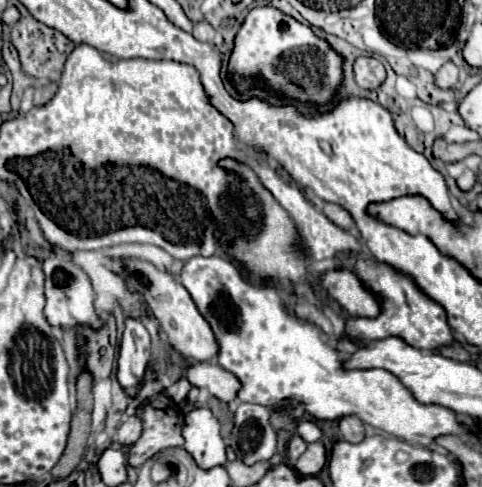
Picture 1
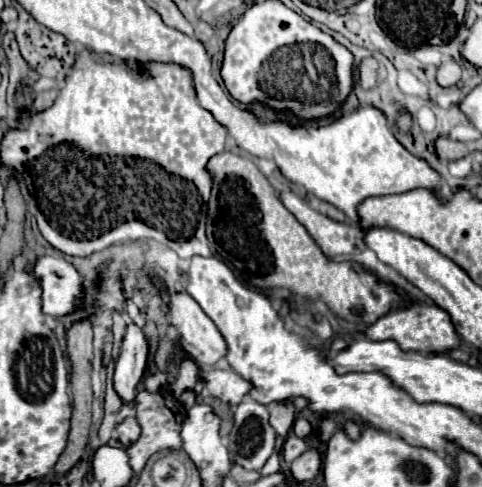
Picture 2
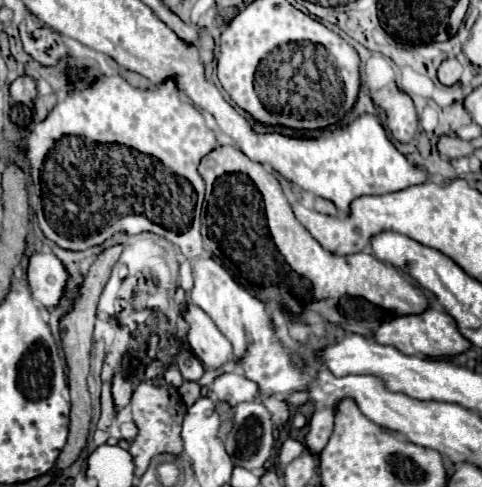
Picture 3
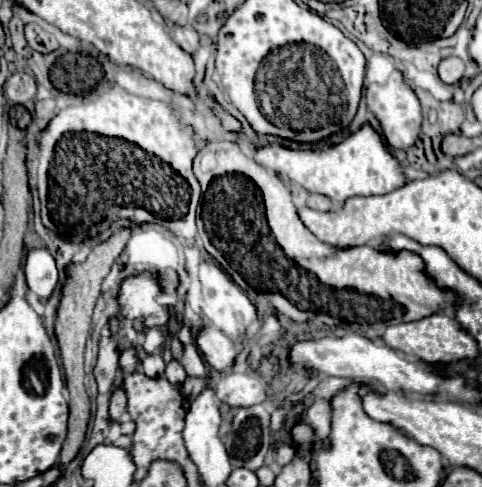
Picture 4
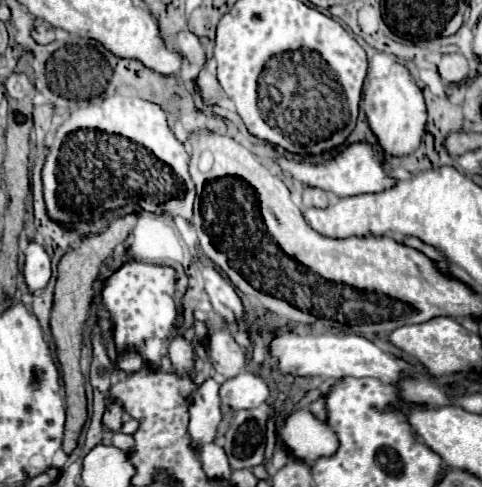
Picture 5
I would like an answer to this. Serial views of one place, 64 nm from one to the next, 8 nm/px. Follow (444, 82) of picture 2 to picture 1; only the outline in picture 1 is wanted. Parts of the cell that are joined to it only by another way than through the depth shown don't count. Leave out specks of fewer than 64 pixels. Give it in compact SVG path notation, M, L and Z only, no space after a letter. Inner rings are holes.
M446 62L436 74L434 74L434 78L436 78L436 86L440 86L440 88L452 88L456 82L458 82L458 68L452 64L452 62Z

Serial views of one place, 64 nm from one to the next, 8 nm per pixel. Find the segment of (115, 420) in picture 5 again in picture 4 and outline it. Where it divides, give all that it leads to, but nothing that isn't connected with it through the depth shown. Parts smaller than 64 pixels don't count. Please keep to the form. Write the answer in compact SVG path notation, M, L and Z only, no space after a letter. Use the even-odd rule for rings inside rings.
M118 386L118 388L114 390L114 394L112 394L112 400L110 400L110 418L112 418L112 420L118 422L120 414L126 410L126 402L128 402L126 392L124 392L124 388Z

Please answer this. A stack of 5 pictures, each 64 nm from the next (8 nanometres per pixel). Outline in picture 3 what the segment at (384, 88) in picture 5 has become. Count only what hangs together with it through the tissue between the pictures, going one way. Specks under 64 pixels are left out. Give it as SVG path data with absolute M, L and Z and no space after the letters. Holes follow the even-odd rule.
M392 82L386 88L372 92L372 100L388 114L388 132L392 134L392 138L402 142L414 138L418 118L408 94L400 92Z

